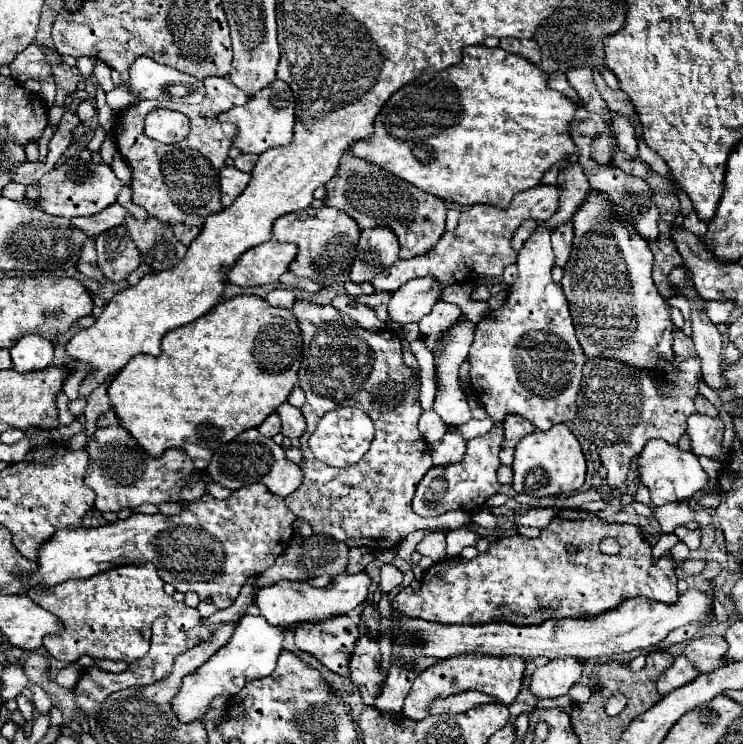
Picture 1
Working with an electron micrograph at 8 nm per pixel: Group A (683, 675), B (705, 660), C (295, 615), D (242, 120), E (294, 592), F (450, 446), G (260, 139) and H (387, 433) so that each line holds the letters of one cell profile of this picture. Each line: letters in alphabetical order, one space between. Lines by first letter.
A
B
C E
D G
F
H

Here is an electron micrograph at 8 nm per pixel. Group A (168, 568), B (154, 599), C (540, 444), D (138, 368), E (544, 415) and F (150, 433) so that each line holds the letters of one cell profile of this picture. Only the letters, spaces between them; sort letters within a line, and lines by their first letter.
A
B
C
D F
E

